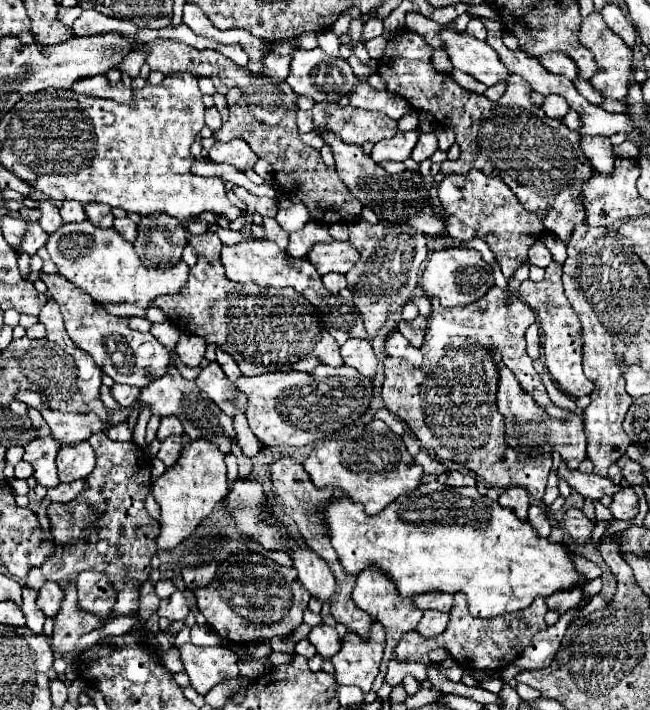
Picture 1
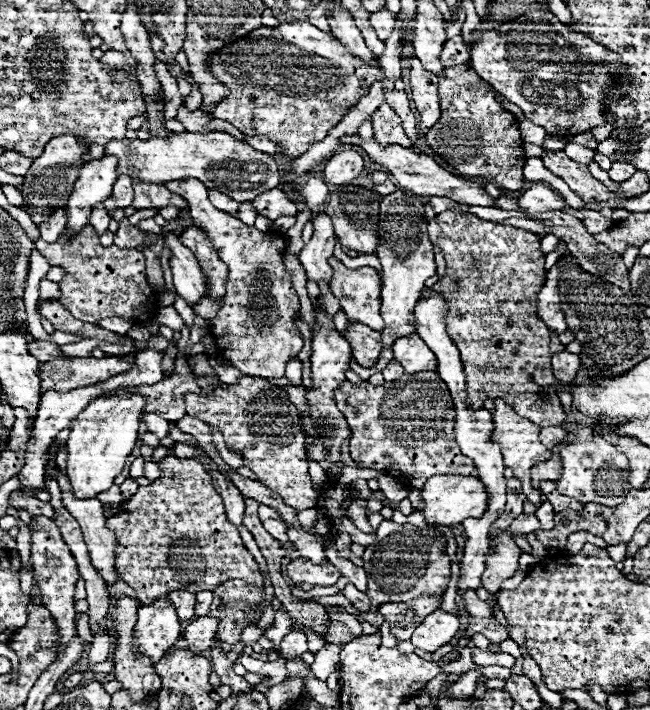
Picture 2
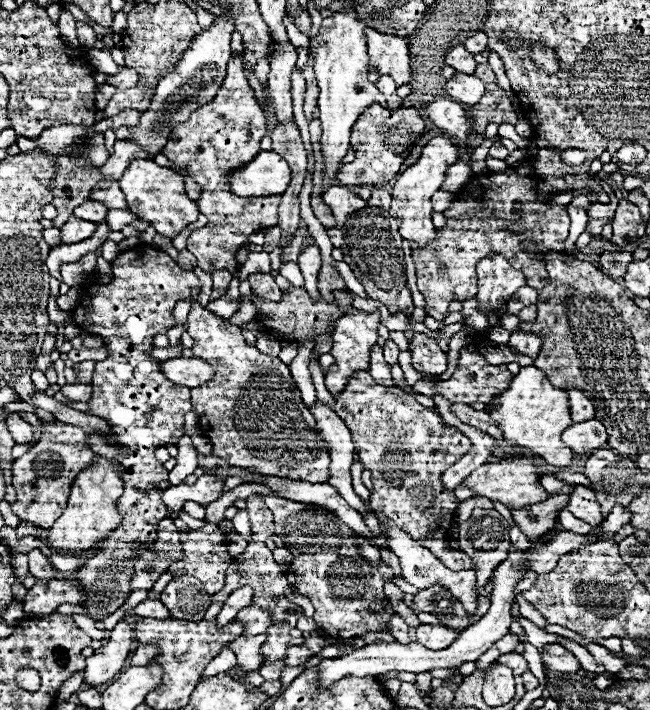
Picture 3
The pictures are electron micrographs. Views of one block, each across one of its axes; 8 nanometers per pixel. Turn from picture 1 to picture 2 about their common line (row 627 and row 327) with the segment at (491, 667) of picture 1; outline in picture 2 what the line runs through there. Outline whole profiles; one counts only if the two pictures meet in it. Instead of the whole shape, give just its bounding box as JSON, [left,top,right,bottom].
[428,210,566,426]

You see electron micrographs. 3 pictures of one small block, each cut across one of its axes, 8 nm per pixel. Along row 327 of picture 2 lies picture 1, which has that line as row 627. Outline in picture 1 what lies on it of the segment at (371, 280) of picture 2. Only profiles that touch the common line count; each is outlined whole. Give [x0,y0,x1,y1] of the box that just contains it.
[332,620,384,692]

